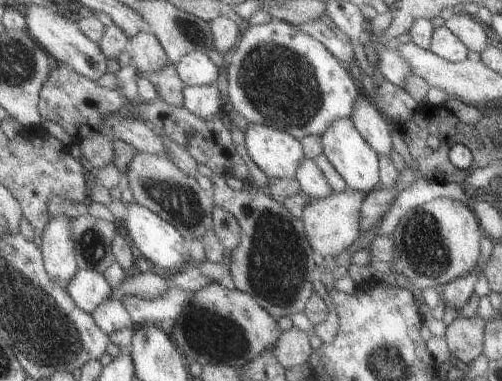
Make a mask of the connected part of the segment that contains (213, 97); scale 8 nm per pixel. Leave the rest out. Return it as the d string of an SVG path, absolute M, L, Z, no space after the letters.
M216 83L183 88L183 106L199 118L209 119L223 114L226 110L224 101Z

